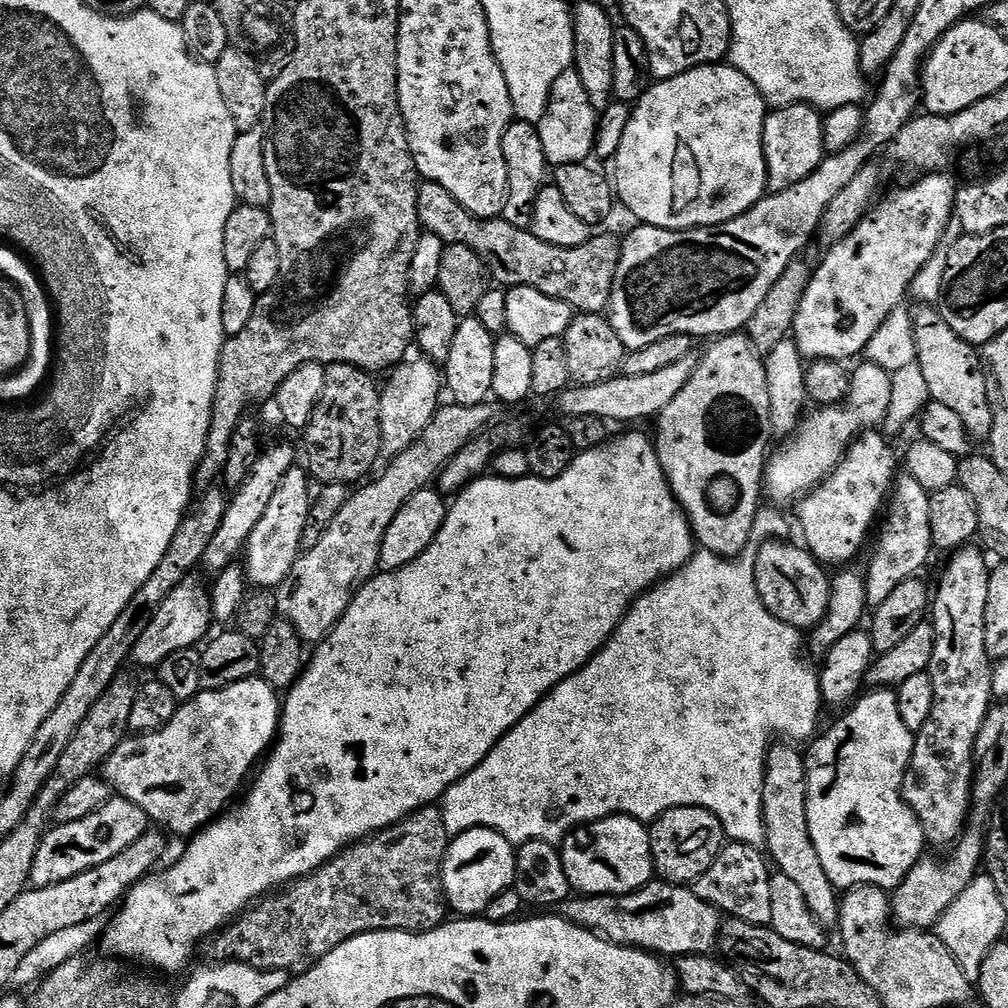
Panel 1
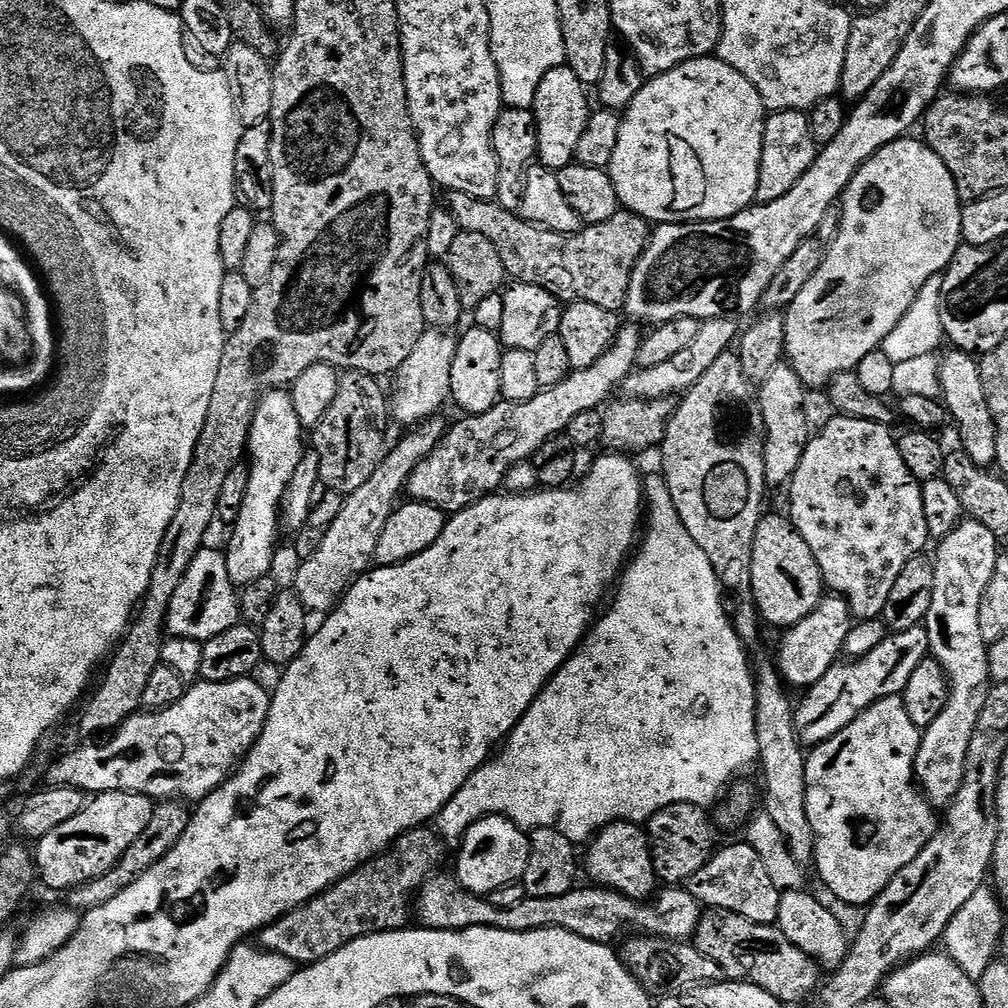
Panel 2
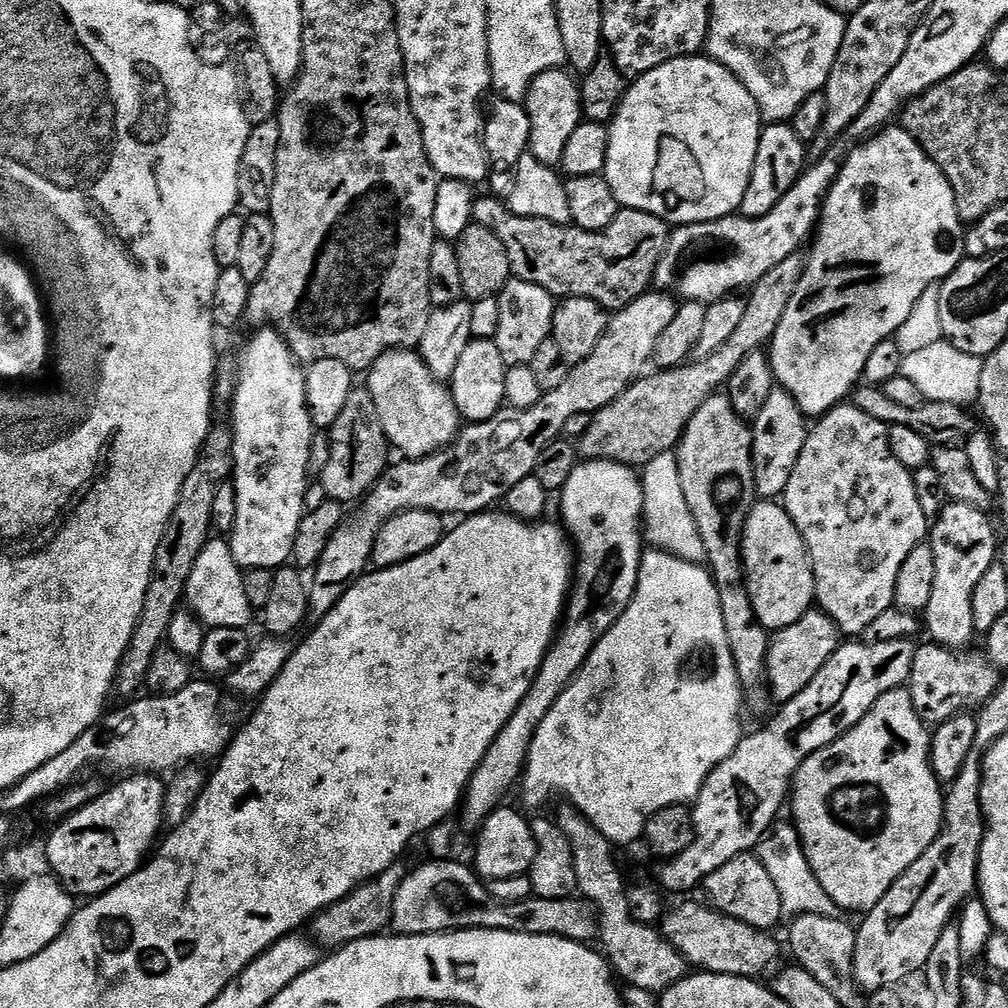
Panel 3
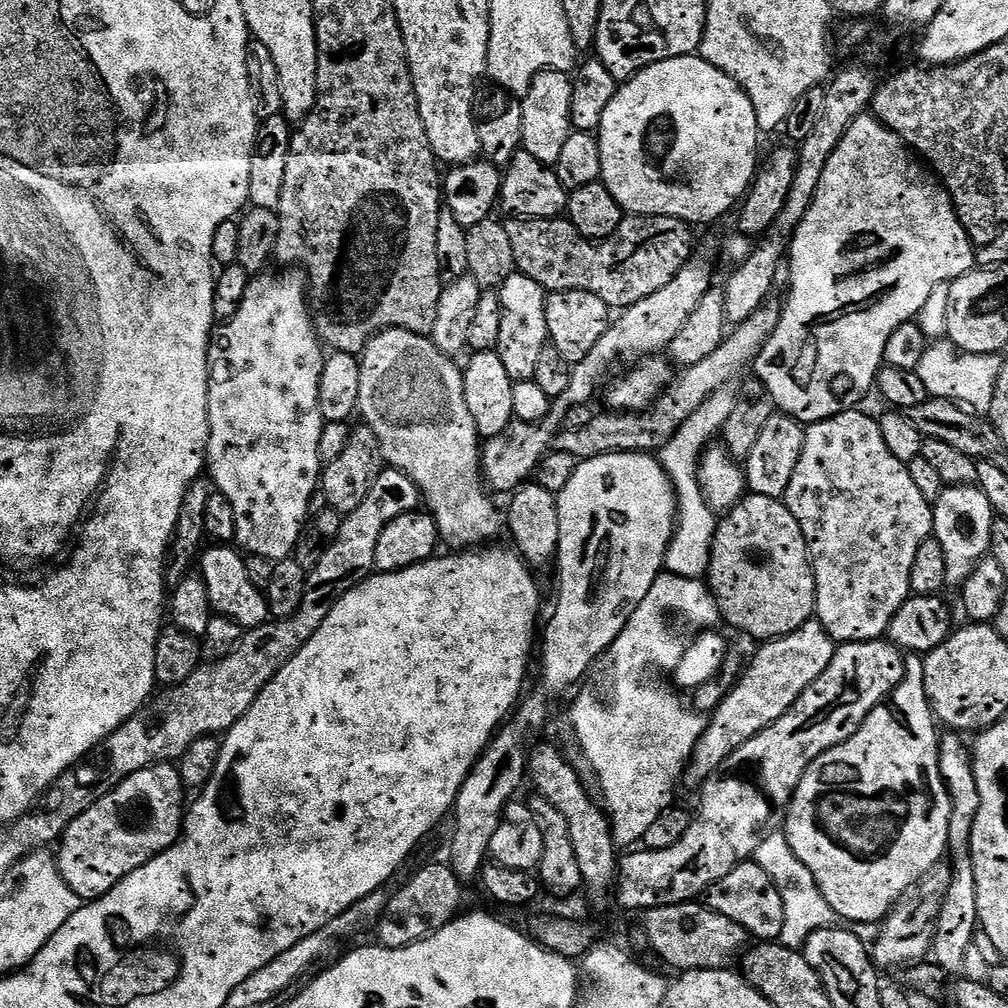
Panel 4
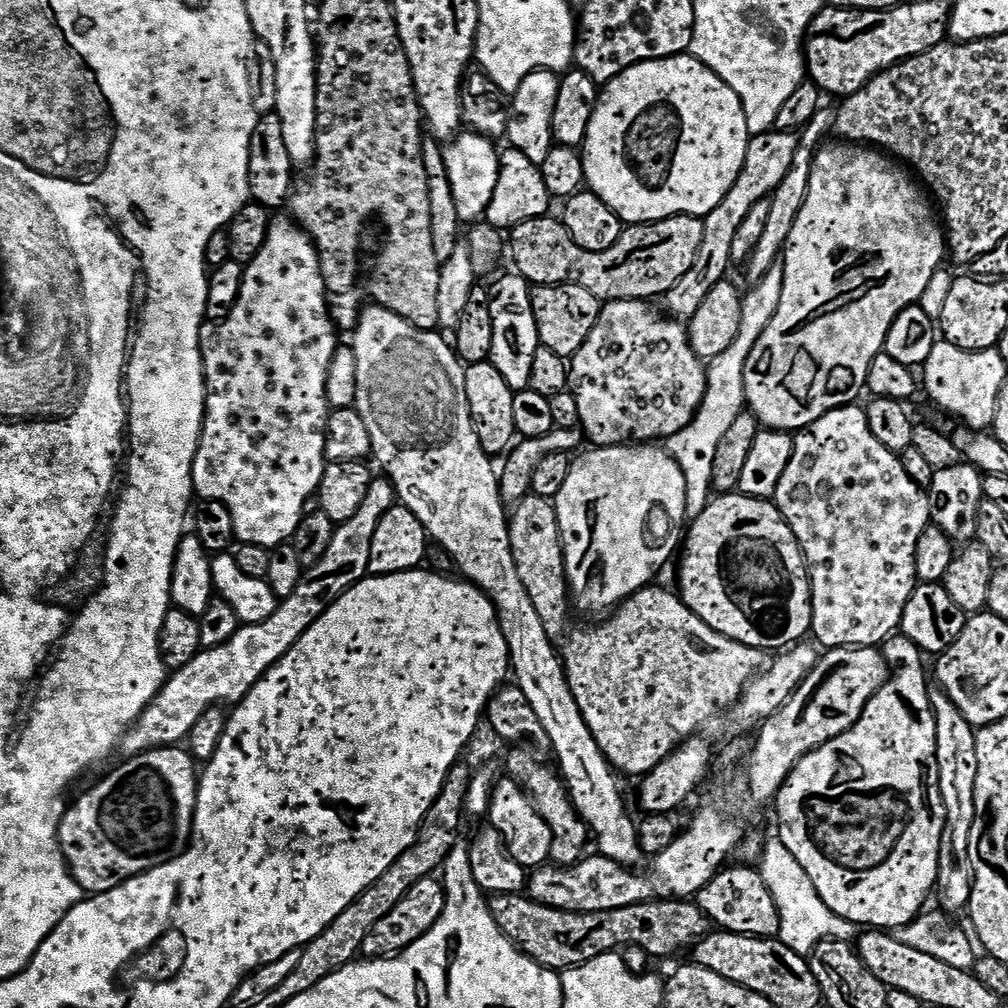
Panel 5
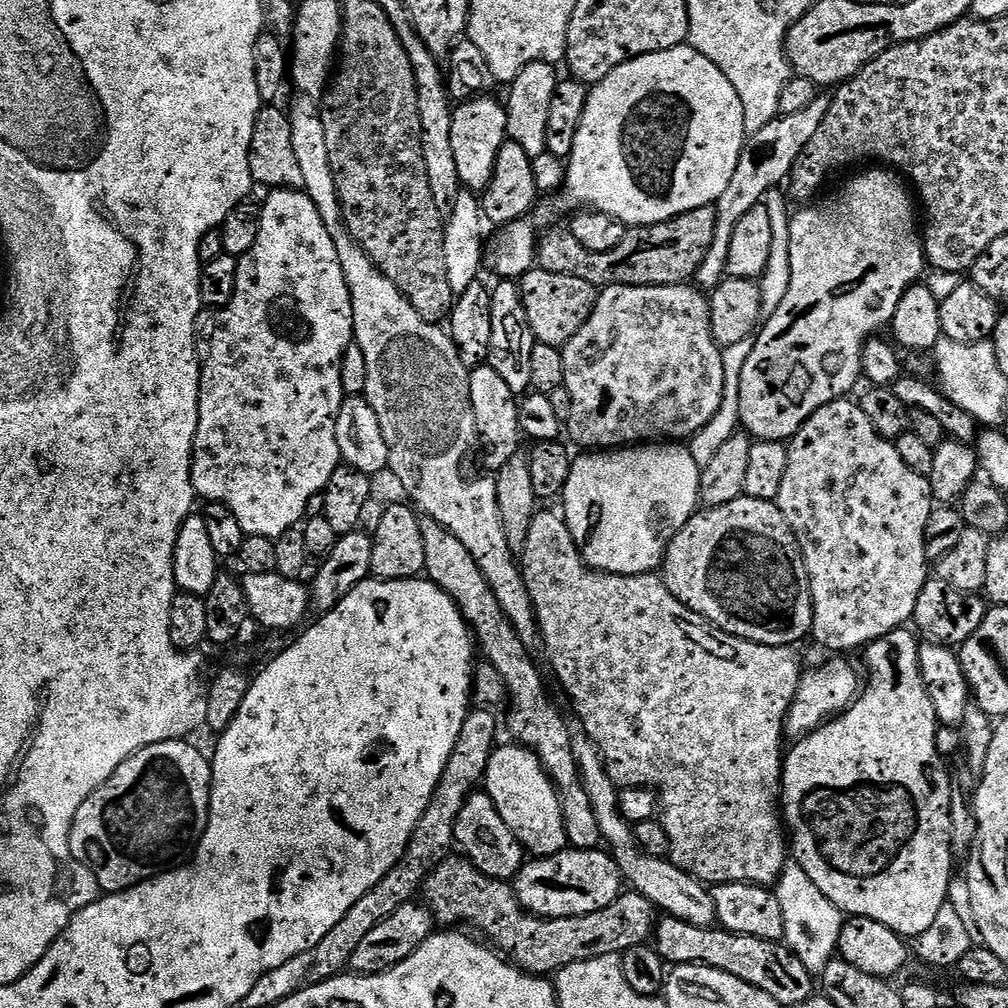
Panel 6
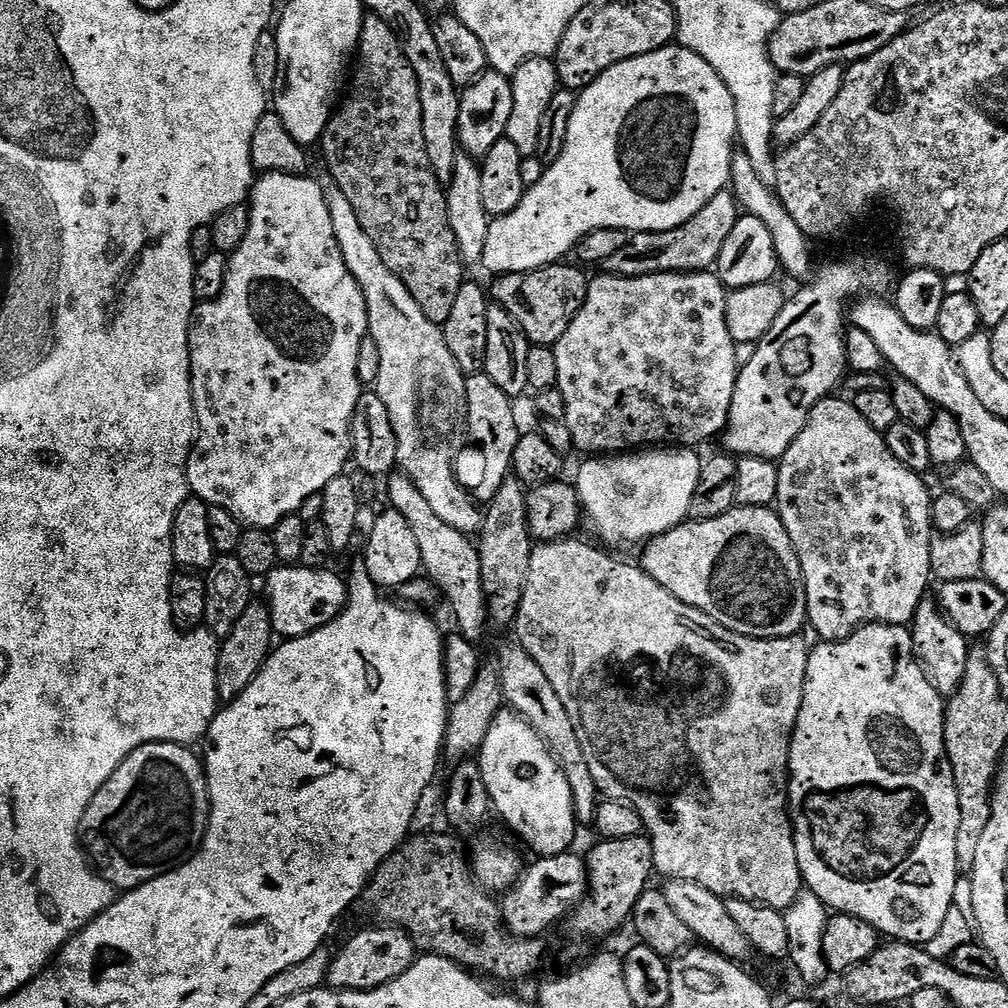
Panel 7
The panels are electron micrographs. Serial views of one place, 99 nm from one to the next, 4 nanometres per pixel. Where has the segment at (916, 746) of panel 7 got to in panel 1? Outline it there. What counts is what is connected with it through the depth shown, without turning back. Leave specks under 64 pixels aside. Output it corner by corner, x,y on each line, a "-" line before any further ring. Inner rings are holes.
868,690
872,692
865,691
863,695
859,697
847,709
848,712
844,717
841,718
840,721
837,722
836,725
833,726
832,729
829,730
828,733
825,734
821,740
819,738
813,739
811,741
810,746
812,749
807,749
806,752
806,763
808,766
808,797
806,798
806,818
808,819
808,825
810,826
810,838
814,842
814,850
818,850
818,858
822,858
822,867
826,870
826,878
830,878
830,882
836,887
837,890
851,890
854,888
863,888
865,886
871,886
873,888
883,888
885,890
894,890
897,886
900,885
901,882
906,878
906,874
910,874
910,870
917,862
925,855
924,848
926,849
926,841
924,839
924,826
920,823
919,817
916,816
916,811
907,804
904,800
904,793
902,791
905,783
906,777
910,772
910,765
912,762
912,751
914,750
914,742
916,741
916,737
910,730
906,730
906,722
902,722
902,714
898,714
898,698
896,697
895,691
892,690

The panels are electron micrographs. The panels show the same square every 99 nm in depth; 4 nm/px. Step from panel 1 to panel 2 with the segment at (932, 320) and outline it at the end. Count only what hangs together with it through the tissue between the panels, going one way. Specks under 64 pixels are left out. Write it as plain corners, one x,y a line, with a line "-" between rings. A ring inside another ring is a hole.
948,350
940,360
940,396
951,423
960,431
962,450
978,462
978,466
991,469
998,454
998,430
994,414
986,402
986,386
982,386
980,366
975,355
959,350

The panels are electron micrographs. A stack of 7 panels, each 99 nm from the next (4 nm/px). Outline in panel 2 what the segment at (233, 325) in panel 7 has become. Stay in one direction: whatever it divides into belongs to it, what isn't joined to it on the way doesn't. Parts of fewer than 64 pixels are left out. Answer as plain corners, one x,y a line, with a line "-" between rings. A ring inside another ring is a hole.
284,390
264,393
260,397
248,435
246,456
250,461
250,486
246,489
246,502
242,502
242,510
231,529
232,537
224,552
230,582
234,582
237,589
250,586
250,582
273,571
276,539
282,533
284,495
290,486
290,478
294,478
294,470
298,470
298,462
306,451
305,437
303,440
300,435
302,429
298,414
294,414
291,395

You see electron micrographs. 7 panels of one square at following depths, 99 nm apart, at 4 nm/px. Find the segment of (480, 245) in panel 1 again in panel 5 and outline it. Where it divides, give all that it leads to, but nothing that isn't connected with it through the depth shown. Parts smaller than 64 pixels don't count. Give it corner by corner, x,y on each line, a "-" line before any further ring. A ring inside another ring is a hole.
555,215
539,216
530,222
522,222
510,232
510,256
516,263
515,271
527,278
533,286
541,284
573,284
590,290
601,302
609,300
646,300
655,301
655,296
663,297
694,266
694,258
698,258
698,249
702,247
704,222
698,216
671,216
665,220
655,220
649,224
630,224
624,233
610,246
610,250
591,252
586,250
574,238
570,238
570,230
566,230
563,219

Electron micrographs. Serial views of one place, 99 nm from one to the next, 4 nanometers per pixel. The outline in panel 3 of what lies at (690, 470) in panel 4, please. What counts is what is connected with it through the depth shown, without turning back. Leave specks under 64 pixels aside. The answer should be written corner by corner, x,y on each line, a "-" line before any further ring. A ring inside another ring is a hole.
675,451
660,454
654,461
643,467
641,475
643,486
642,532
645,543
657,551
664,551
683,561
703,563
705,543
698,534
697,522
686,503
686,496
682,492
681,474
678,472
678,462

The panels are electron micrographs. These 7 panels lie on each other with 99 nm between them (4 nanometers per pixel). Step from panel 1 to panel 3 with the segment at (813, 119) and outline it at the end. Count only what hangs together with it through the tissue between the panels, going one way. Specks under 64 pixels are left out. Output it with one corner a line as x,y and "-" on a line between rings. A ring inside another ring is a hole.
765,123
760,129
758,154
754,158
750,186
746,186
746,194
740,203
739,215
757,220
770,214
770,210
774,210
774,206
778,206
778,202
782,202
782,198
786,198
788,191
804,175
806,171
804,152
806,152
806,146
802,142
802,138
798,138
798,134
794,134
791,123

